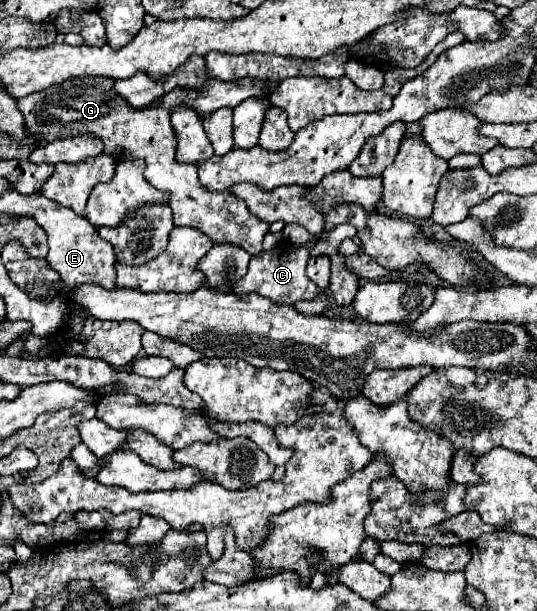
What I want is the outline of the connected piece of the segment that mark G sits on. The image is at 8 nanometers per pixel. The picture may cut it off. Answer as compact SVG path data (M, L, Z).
M76 78L74 82L62 82L50 86L38 94L28 94L18 100L18 108L26 118L26 128L38 138L52 142L60 138L72 138L80 134L94 134L104 142L104 152L116 160L144 158L146 180L158 190L170 192L170 206L174 208L174 224L202 230L212 238L214 244L230 242L244 248L248 254L262 252L262 238L268 232L268 224L250 216L246 202L226 194L210 194L202 190L194 166L176 162L176 132L170 124L170 114L158 110L138 110L126 100L118 98L112 90L112 78Z

